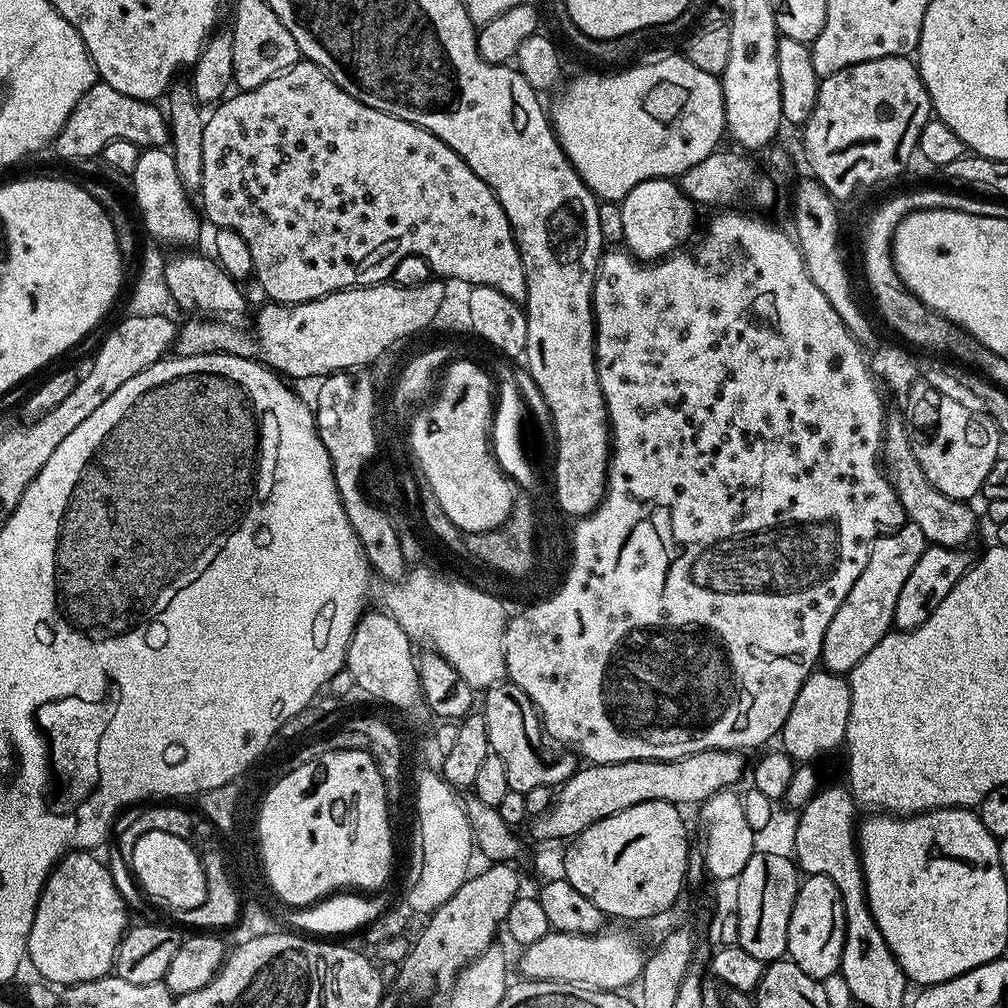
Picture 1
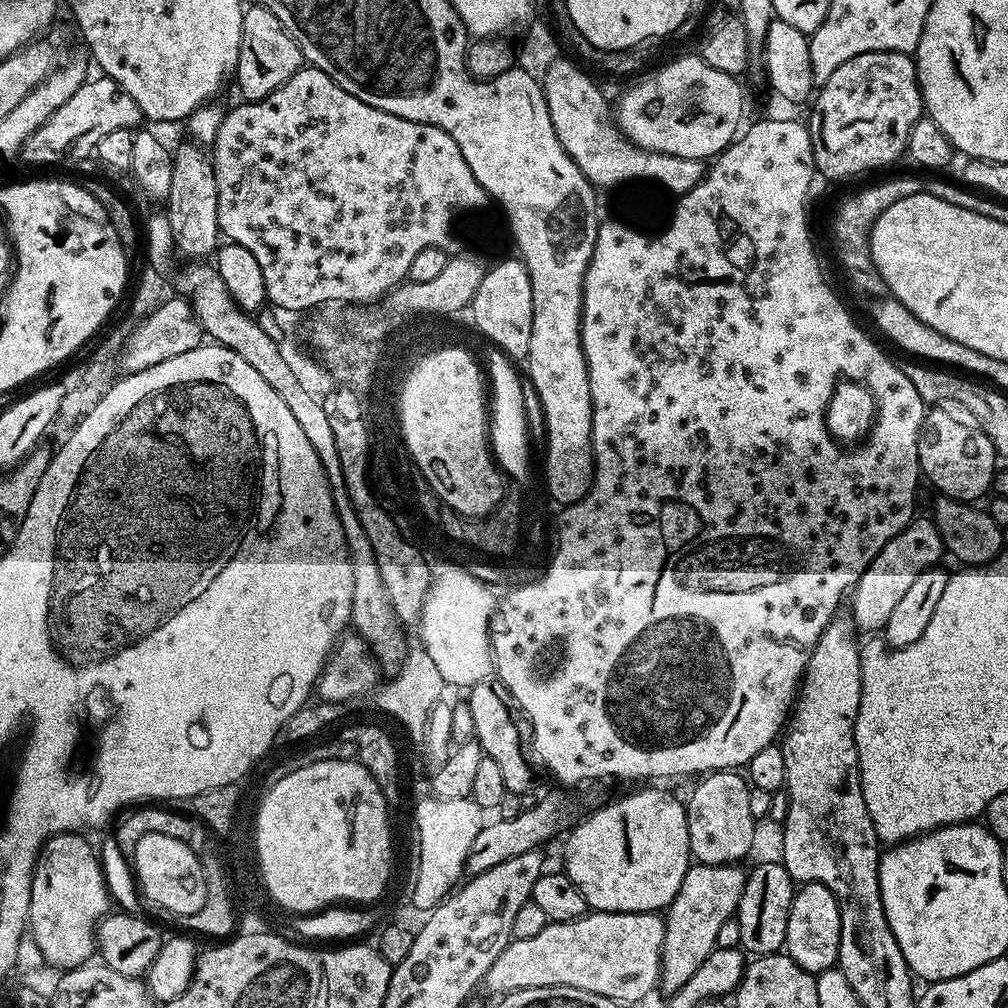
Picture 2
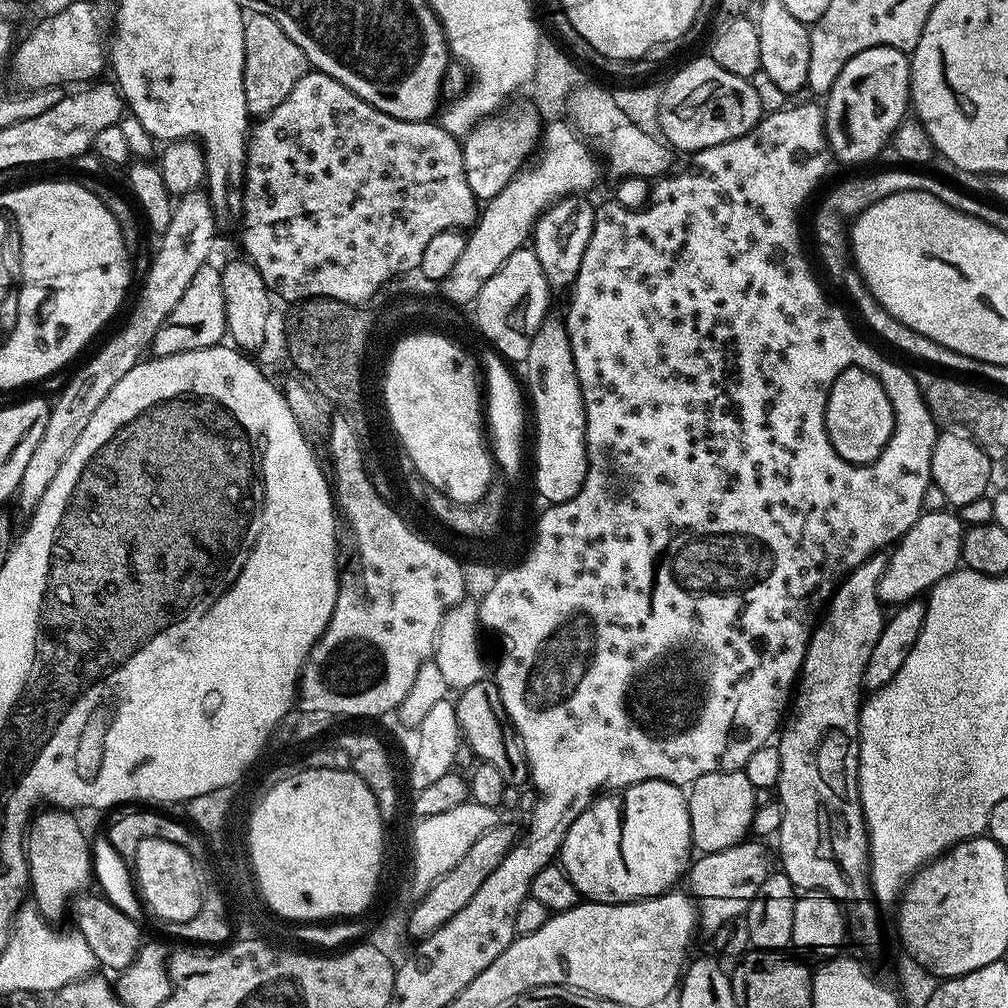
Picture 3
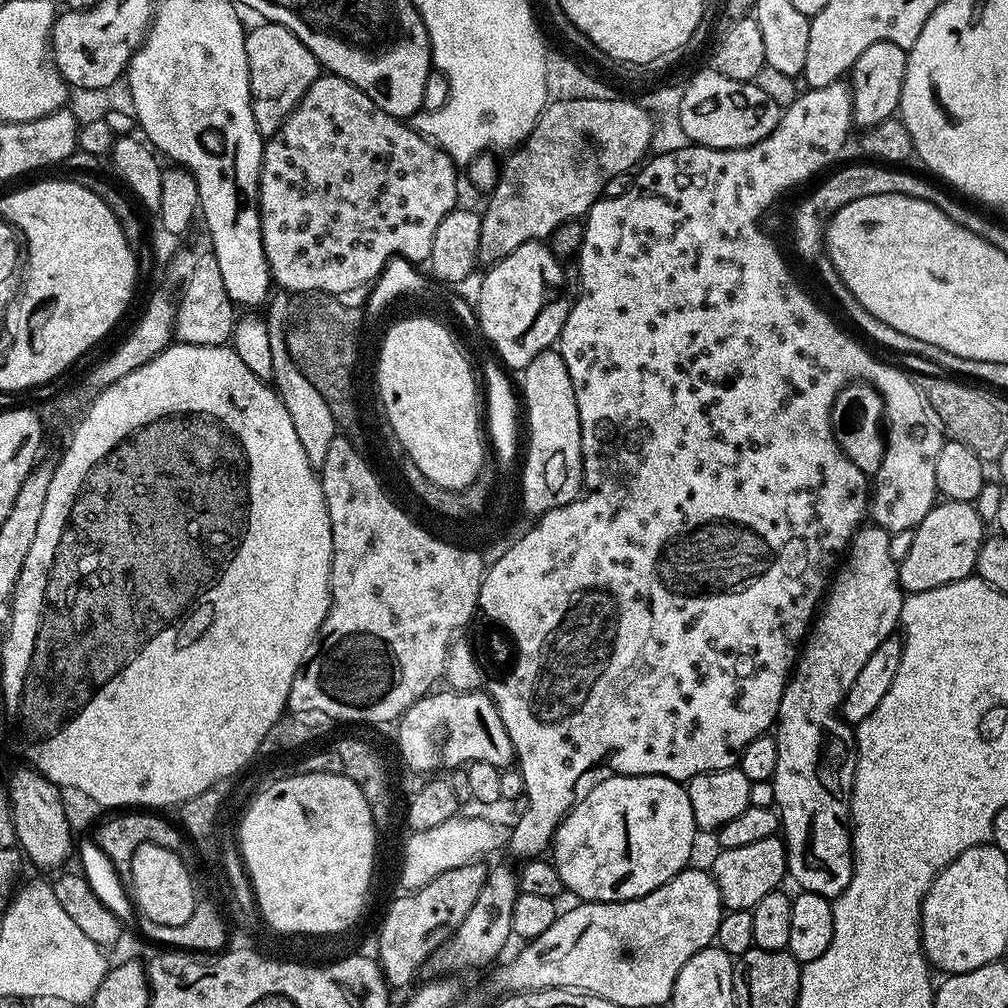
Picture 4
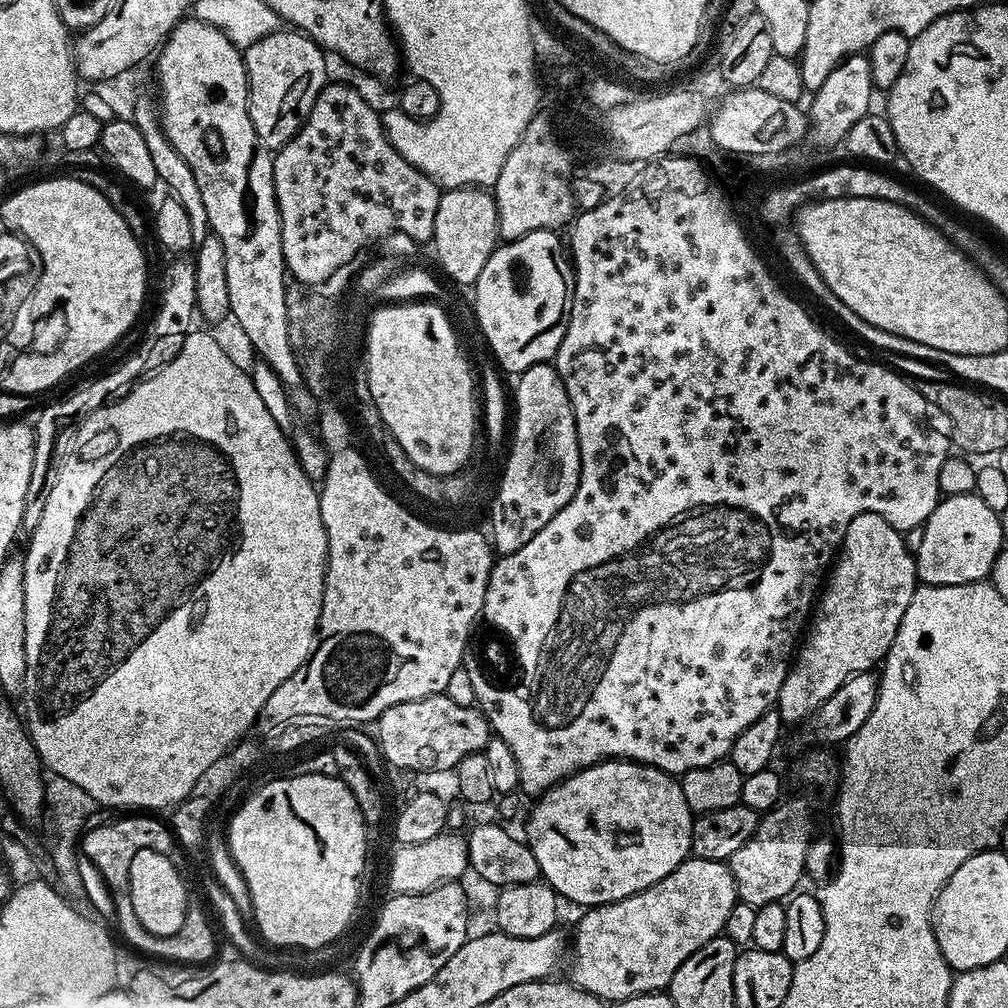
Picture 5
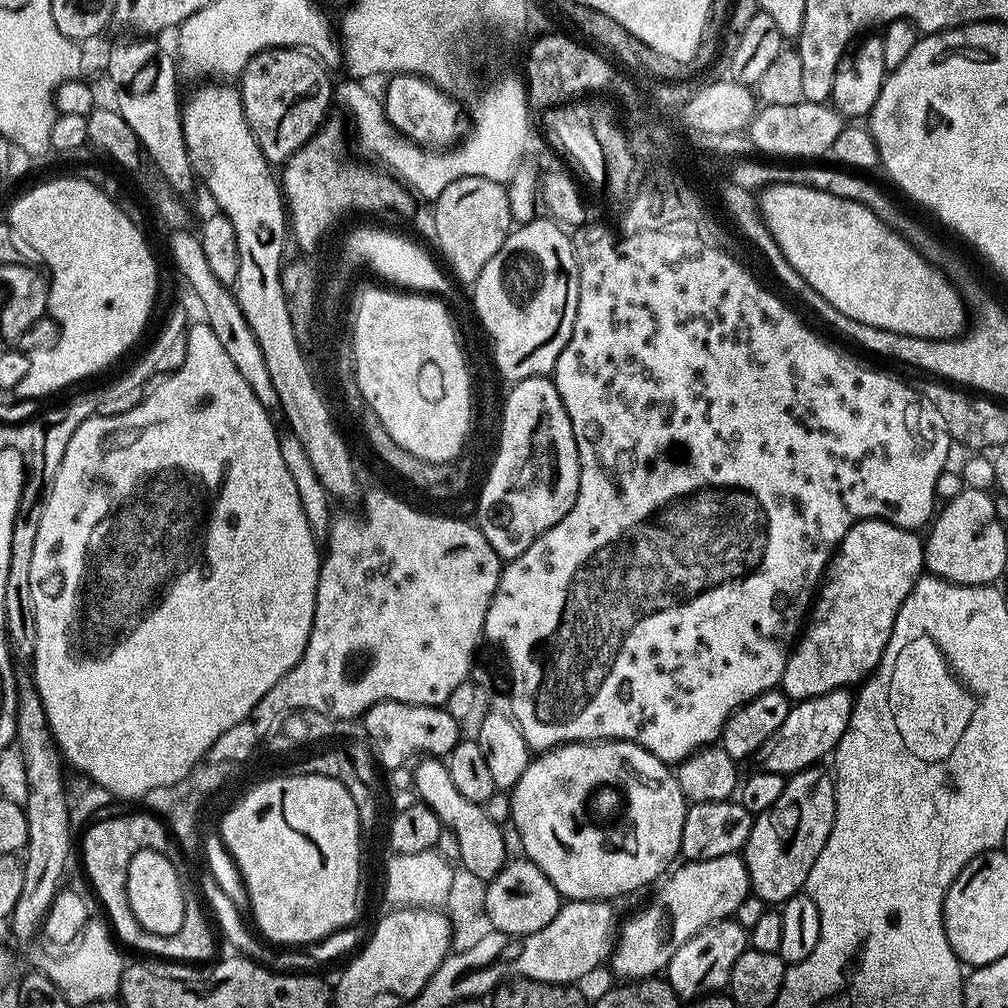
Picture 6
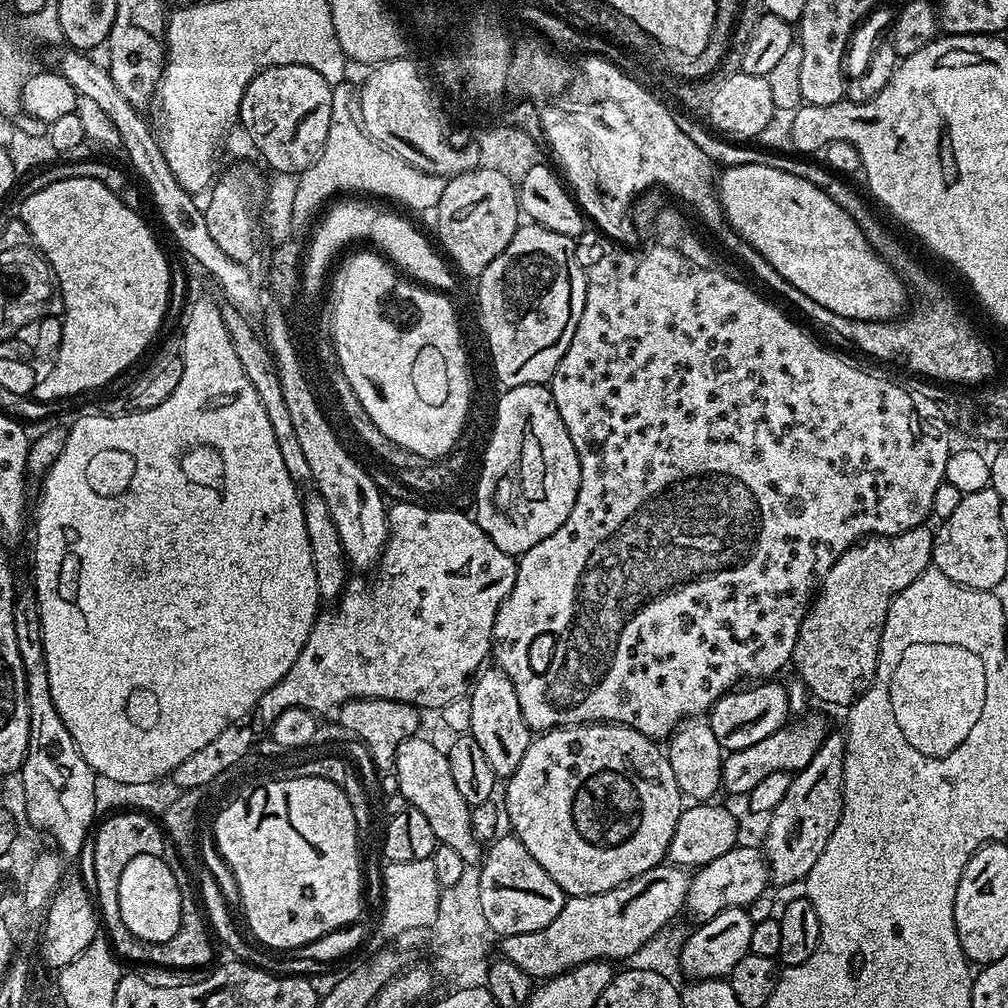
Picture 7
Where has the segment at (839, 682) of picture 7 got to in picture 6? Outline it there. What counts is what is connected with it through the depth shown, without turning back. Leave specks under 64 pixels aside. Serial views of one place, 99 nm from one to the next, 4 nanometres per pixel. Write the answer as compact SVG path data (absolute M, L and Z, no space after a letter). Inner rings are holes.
M859 520L857 524L853 524L850 531L844 535L840 547L832 553L832 559L822 577L823 583L819 585L818 595L815 597L814 603L811 605L810 619L807 621L806 627L801 631L790 655L786 662L786 670L782 674L779 687L782 689L789 701L799 702L801 700L809 700L815 696L826 694L830 690L838 690L839 688L851 689L852 684L859 685L869 674L876 671L876 667L880 665L882 654L886 650L886 642L890 642L890 634L894 626L894 618L898 618L898 610L902 610L902 602L906 602L906 598L910 594L910 590L914 590L914 586L920 581L924 567L924 540L921 539L911 528L899 528L885 520Z

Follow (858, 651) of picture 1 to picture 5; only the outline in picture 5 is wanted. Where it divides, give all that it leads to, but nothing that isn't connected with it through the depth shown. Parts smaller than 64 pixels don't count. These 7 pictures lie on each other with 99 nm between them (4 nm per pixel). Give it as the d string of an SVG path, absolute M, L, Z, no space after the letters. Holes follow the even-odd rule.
M970 492L944 496L922 525L920 534L920 545L915 545L914 555L916 578L921 585L950 586L987 581L992 574L994 558L998 558L1006 544L997 512Z

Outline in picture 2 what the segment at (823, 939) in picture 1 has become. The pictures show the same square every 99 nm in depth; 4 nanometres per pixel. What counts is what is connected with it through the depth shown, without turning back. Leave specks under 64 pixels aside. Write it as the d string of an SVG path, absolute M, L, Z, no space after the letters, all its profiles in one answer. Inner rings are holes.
M800 884L792 897L790 918L786 926L786 955L798 962L802 970L819 974L837 967L839 941L840 911L834 894L830 894L830 890L821 884Z

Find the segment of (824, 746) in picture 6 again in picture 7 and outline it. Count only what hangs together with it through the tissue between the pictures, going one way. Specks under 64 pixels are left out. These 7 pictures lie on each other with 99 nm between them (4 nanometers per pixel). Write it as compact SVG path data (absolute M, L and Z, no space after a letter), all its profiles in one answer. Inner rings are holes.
M801 715L797 719L801 719L797 724L795 722L785 724L783 728L770 734L770 738L762 738L762 742L756 743L755 746L746 746L746 750L727 753L720 779L723 791L733 792L734 795L744 798L750 790L754 790L754 786L758 786L758 782L762 782L762 778L766 778L766 774L775 772L795 774L805 768L810 758L818 754L818 746L822 746L830 731L830 725L822 717L808 715Z

